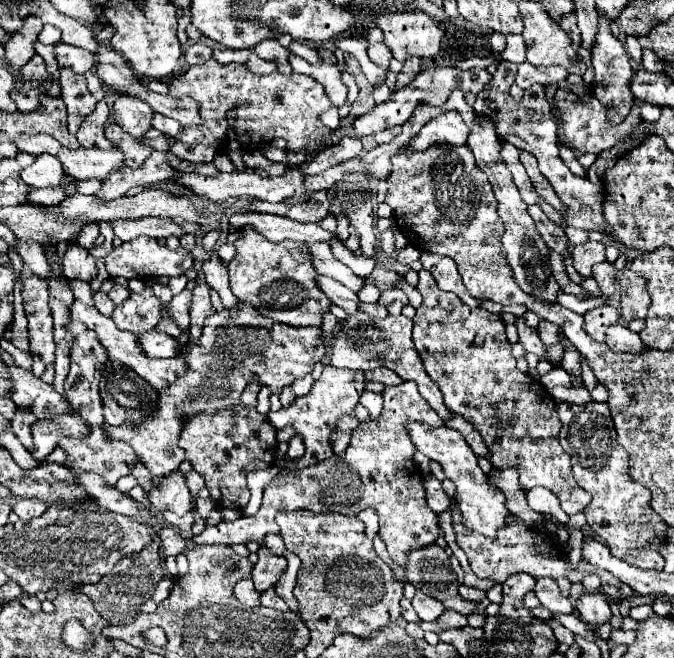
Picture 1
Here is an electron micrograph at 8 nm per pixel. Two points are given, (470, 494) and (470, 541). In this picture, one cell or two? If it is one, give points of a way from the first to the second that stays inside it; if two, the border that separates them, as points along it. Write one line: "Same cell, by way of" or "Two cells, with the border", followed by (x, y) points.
Two cells, with the border (453, 499), (457, 502), (457, 507), (459, 507), (460, 509), (462, 522), (465, 524), (466, 530), (478, 531), (481, 535), (489, 536), (490, 539)

